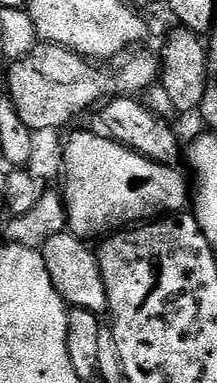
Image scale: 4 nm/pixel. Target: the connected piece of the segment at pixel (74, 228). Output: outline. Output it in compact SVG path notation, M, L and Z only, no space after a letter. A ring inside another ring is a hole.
M75 133L67 137L62 170L67 177L66 228L80 241L90 242L91 237L102 238L108 230L119 231L136 223L182 214L189 205L189 181L169 166L150 161L106 135Z

